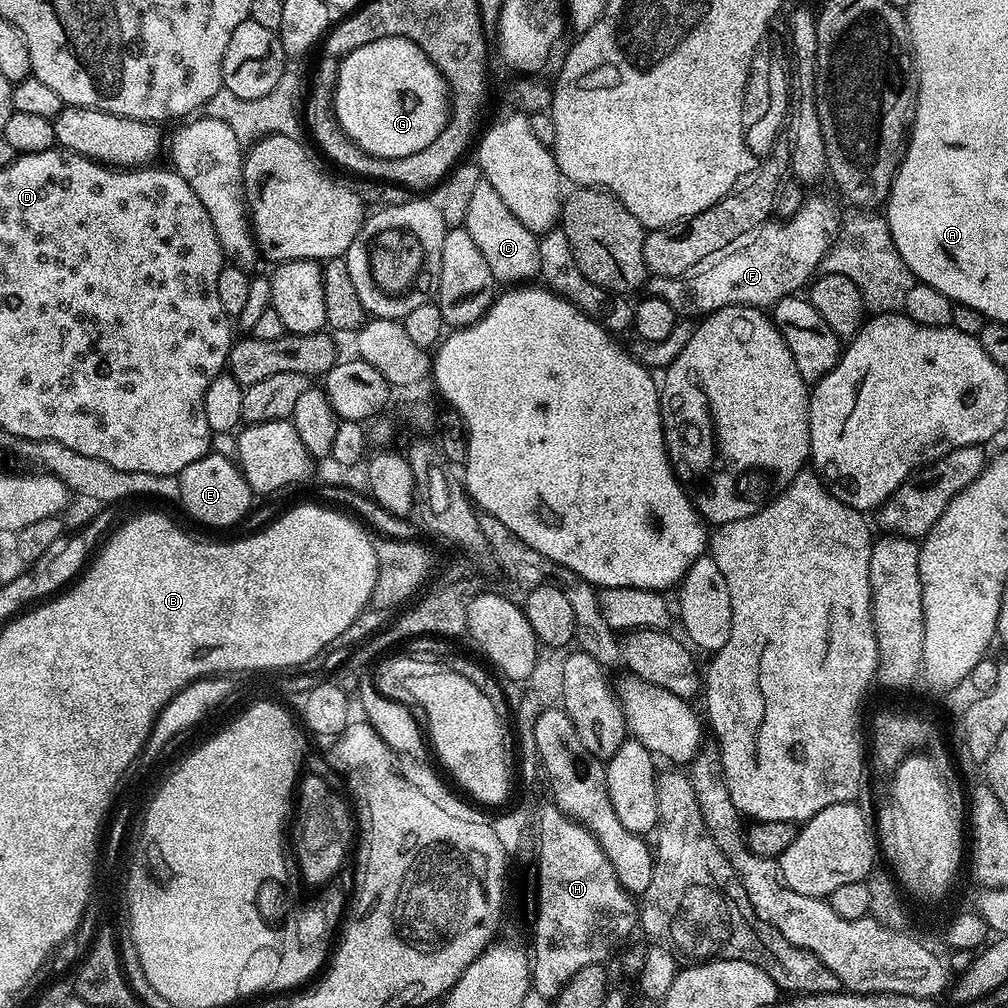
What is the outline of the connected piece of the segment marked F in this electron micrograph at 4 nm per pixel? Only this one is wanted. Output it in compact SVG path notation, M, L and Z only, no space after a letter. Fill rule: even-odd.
M809 195L794 215L769 219L768 223L752 233L747 242L689 272L687 276L652 276L647 281L647 291L670 302L680 318L703 318L726 306L767 309L782 298L797 295L817 275L822 258L831 250L832 241L840 231L841 223L842 216L841 213L836 213L834 201L827 200L824 196Z

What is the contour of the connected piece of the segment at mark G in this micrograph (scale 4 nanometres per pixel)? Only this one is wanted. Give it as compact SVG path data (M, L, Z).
M401 36L380 38L347 52L339 64L332 108L341 131L366 154L404 158L426 149L447 126L448 83L414 42Z

